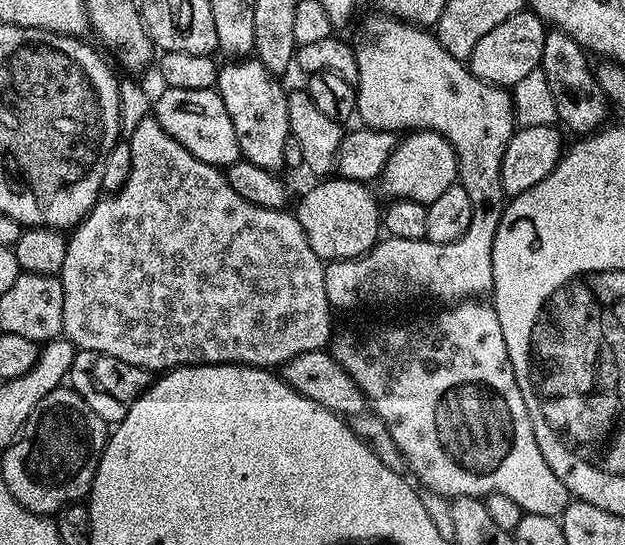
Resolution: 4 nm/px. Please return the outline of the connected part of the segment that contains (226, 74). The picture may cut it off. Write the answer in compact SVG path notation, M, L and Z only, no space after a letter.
M232 59L219 66L214 86L226 103L226 115L234 123L234 135L238 135L240 156L271 173L283 170L284 148L290 136L288 93L279 85L277 74L271 73L262 62L255 59Z

